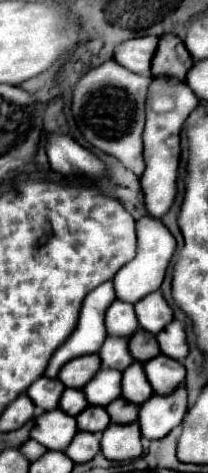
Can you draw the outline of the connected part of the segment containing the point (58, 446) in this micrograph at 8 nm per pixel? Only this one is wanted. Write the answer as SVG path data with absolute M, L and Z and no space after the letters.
M54 409L36 413L36 425L30 437L42 443L48 451L66 451L76 433L76 419L70 419L70 415L62 415L62 411Z

